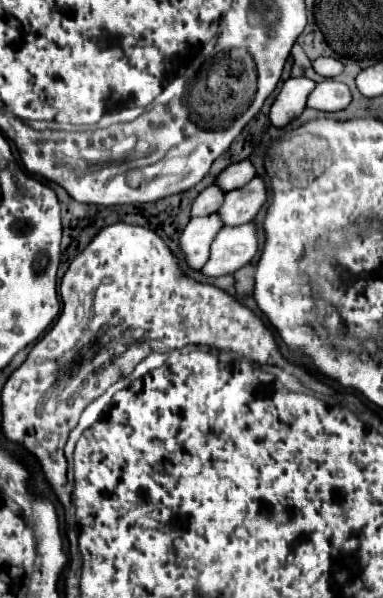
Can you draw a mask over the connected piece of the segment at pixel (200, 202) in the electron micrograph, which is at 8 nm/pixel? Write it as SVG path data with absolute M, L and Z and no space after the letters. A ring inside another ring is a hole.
M207 186L199 196L193 200L191 216L209 216L217 212L217 208L223 204L223 192L217 186Z

